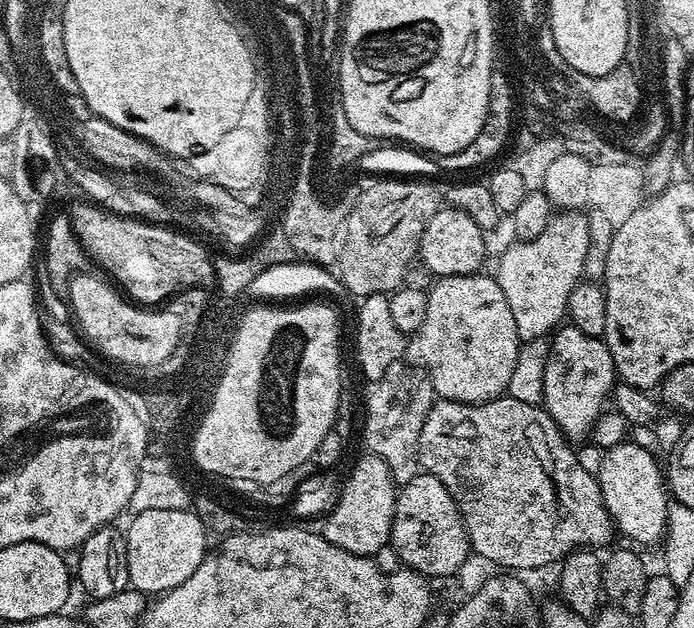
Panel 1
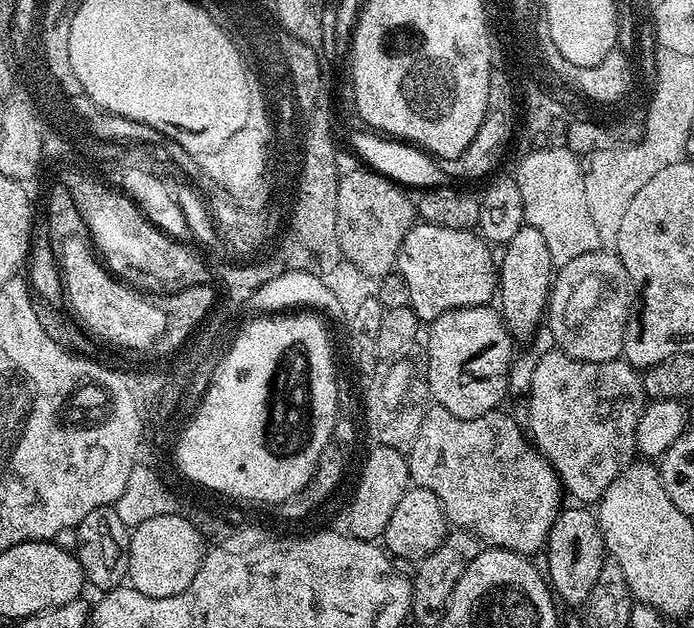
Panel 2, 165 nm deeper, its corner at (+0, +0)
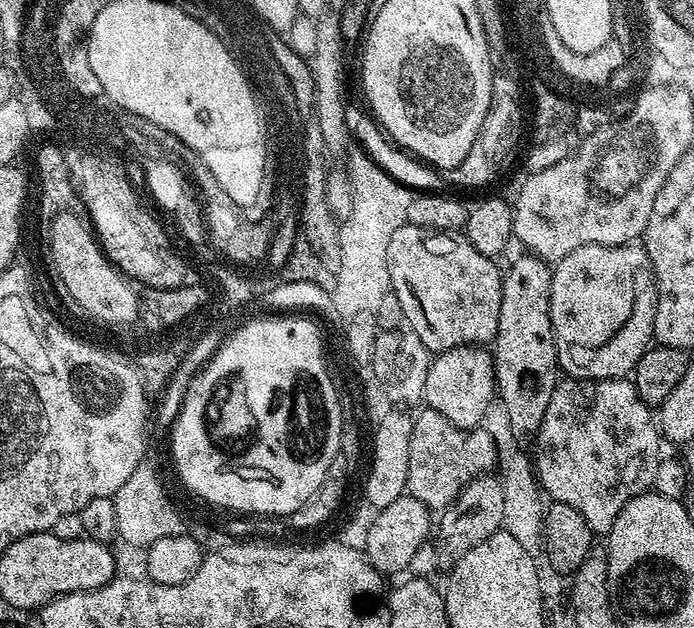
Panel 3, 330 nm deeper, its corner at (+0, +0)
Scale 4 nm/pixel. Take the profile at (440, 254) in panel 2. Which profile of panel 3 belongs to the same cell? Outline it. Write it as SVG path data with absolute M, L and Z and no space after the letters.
M407 222L401 223L400 228L394 229L389 233L386 239L386 247L391 291L396 293L398 302L402 302L402 314L407 327L414 334L418 334L418 338L422 338L422 342L426 342L426 346L433 354L439 354L451 348L461 348L463 344L488 346L495 341L496 331L498 330L498 318L502 314L502 282L504 277L502 268L496 265L497 261L493 257L486 254L478 254L478 250L474 250L474 246L468 241L468 237L463 234L431 232L428 228L419 228Z

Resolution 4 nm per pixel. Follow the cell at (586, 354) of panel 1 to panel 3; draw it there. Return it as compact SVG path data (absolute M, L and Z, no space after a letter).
M564 378L557 383L554 394L550 394L550 406L546 406L546 418L542 418L542 426L534 441L534 449L536 448L536 456L534 455L535 477L539 480L539 487L549 501L565 504L571 506L573 510L578 510L578 514L582 514L582 518L586 518L586 526L590 526L593 534L607 534L614 526L614 518L618 518L622 506L626 506L626 502L630 502L636 496L641 496L643 492L652 488L654 474L658 474L658 466L662 459L660 444L662 445L662 437L657 417L654 415L653 409L639 397L638 390L631 379L577 380Z

